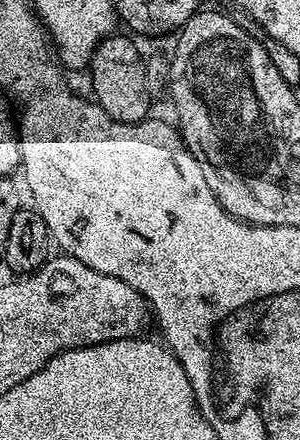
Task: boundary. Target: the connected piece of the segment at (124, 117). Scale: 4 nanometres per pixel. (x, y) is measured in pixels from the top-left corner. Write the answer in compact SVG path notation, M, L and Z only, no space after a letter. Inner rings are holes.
M111 33L98 42L88 68L93 98L112 117L121 123L140 123L151 114L152 96L146 80L146 59L138 52L129 34Z

